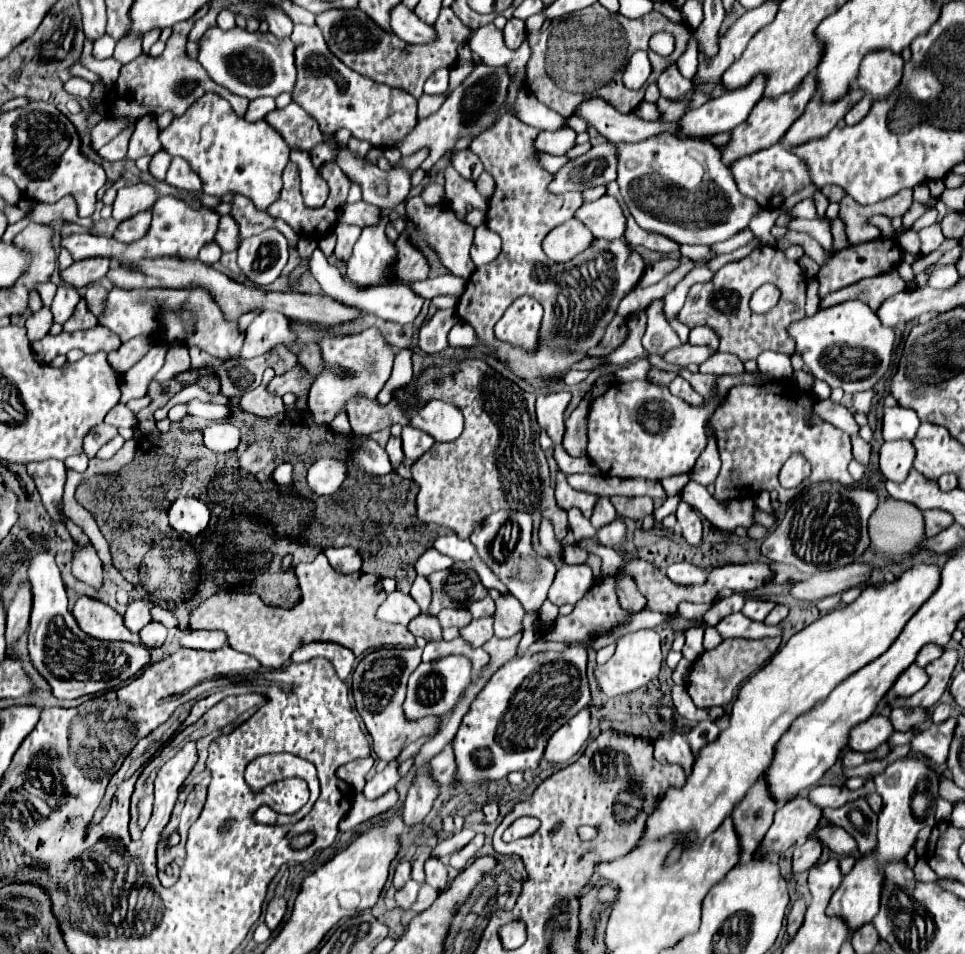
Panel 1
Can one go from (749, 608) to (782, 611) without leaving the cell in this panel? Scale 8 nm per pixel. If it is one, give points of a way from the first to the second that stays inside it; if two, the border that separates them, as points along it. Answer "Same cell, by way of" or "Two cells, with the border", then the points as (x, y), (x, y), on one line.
Two cells, with the border (764, 621), (766, 619), (766, 616), (777, 606), (777, 604)

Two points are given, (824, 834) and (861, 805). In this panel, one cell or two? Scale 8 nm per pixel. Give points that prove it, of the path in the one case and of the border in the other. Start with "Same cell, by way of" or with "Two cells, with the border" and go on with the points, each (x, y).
Two cells, with the border (825, 820), (830, 821), (836, 826), (841, 826), (846, 832), (849, 832), (849, 835), (856, 839), (859, 852)

